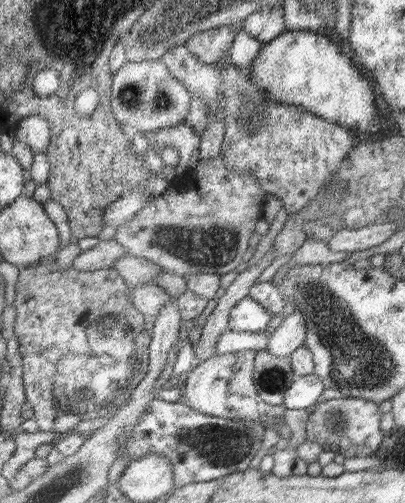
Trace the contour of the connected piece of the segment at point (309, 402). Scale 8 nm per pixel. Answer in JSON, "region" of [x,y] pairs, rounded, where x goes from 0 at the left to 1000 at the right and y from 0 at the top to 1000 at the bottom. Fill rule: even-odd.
{"region":[[[785,744],[733,748],[731,757],[709,775],[701,807],[706,813],[748,813],[773,807],[793,795],[793,783],[802,779],[802,761]]]}

